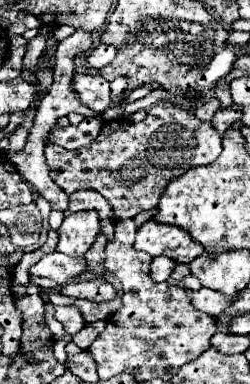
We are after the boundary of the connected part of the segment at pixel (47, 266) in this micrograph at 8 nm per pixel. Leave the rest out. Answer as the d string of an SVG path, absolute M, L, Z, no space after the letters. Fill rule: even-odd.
M52 252L52 254L42 256L33 275L50 278L50 280L58 282L60 286L64 286L70 278L82 274L84 270L86 270L84 258L66 258L66 254Z

